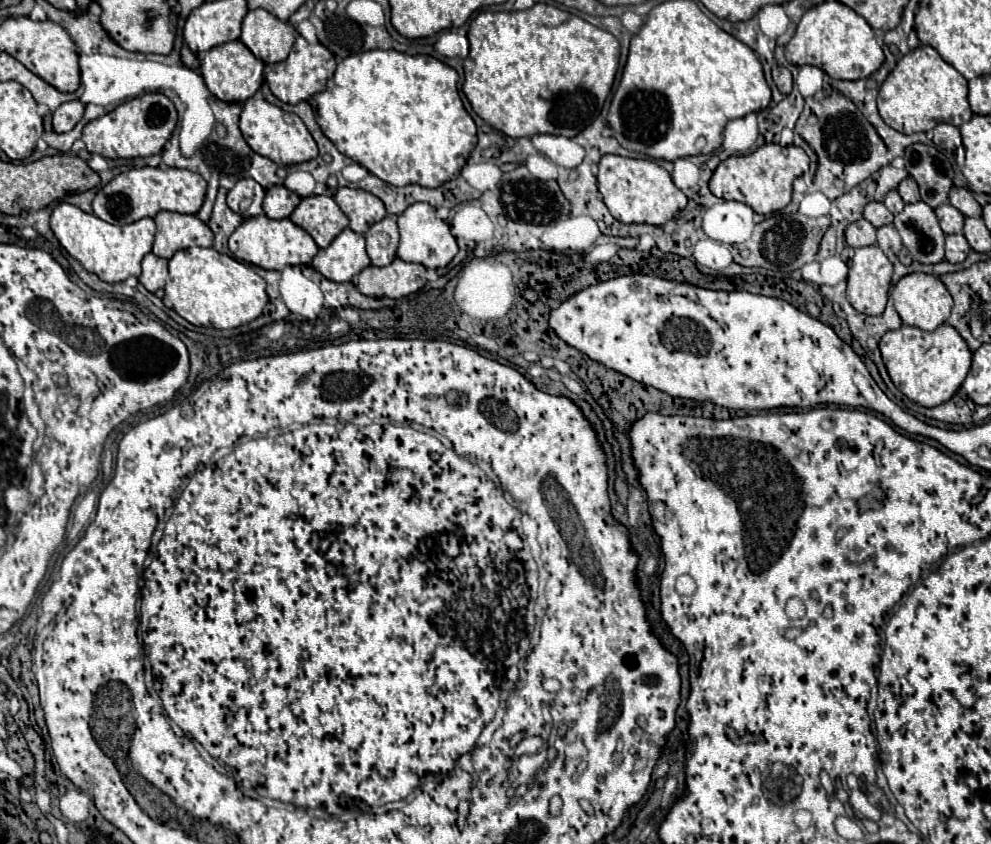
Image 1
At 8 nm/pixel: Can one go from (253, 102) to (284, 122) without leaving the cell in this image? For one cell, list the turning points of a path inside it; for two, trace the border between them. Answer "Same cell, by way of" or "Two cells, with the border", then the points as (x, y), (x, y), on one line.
Same cell, by way of (269, 112)

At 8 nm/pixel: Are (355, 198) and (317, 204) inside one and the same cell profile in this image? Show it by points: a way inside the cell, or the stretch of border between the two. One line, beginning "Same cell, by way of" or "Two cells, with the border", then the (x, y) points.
Two cells, with the border (332, 194), (333, 198), (336, 200), (336, 203), (344, 212), (344, 215), (348, 217), (349, 228)

